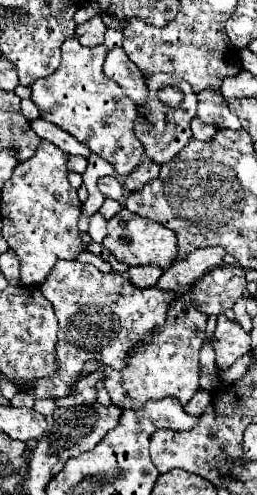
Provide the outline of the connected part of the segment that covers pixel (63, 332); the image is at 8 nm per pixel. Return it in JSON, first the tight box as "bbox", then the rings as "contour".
{"bbox":[25,260,177,398],"contour":[[[59,260],[41,286],[41,292],[53,304],[59,320],[59,372],[25,388],[25,392],[33,394],[35,398],[67,396],[87,360],[101,360],[103,366],[121,370],[135,344],[147,342],[155,326],[163,326],[167,308],[177,298],[175,292],[159,290],[157,286],[137,290],[123,274],[103,274],[95,266],[83,264],[79,260]]]}

